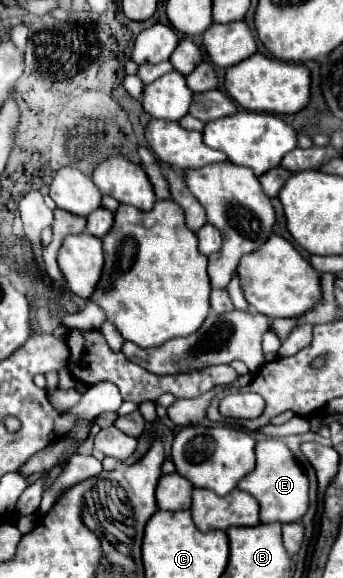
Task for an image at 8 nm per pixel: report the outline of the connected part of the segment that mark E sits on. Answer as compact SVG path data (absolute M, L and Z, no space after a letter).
M261 440L261 442L257 442L255 454L257 454L255 470L249 472L243 480L239 480L237 488L255 496L255 500L259 502L261 524L299 522L301 516L309 508L309 498L307 498L309 482L307 482L307 476L303 474L303 470L299 468L297 460L293 458L289 448L281 440Z

